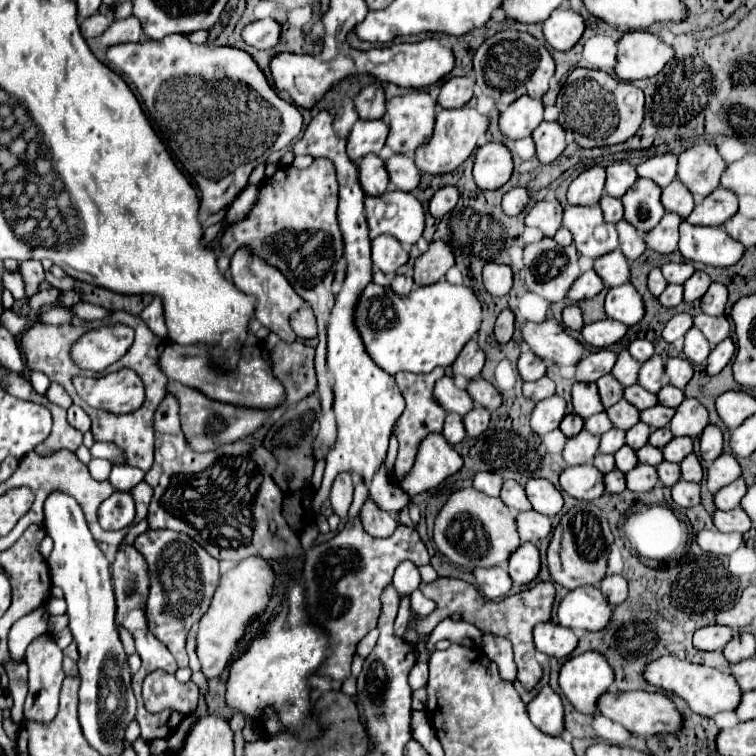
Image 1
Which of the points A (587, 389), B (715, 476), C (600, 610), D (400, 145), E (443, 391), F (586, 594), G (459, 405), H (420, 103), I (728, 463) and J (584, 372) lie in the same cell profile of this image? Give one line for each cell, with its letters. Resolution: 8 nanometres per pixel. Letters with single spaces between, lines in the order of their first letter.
A
B I
C F
D H
E G
J

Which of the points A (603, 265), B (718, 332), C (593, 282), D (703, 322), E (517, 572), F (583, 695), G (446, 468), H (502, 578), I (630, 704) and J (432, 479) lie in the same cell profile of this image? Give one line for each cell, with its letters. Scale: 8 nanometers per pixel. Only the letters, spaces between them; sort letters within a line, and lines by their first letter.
A
B D
C
E
F
G J
H
I

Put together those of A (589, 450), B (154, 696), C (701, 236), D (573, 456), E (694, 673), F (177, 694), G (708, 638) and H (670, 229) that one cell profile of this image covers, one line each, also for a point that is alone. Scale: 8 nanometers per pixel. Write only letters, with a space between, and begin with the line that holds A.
A D
B F
C
E
G
H

